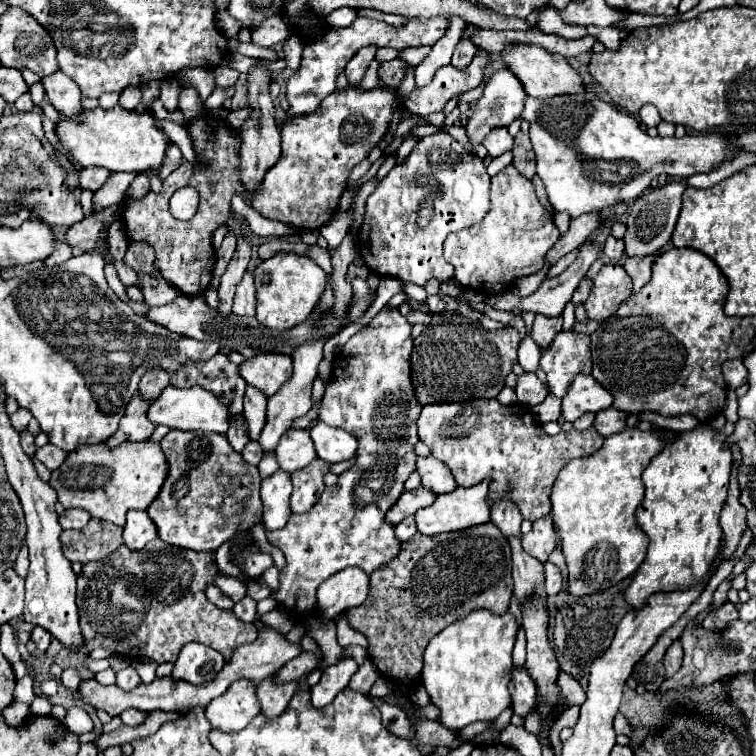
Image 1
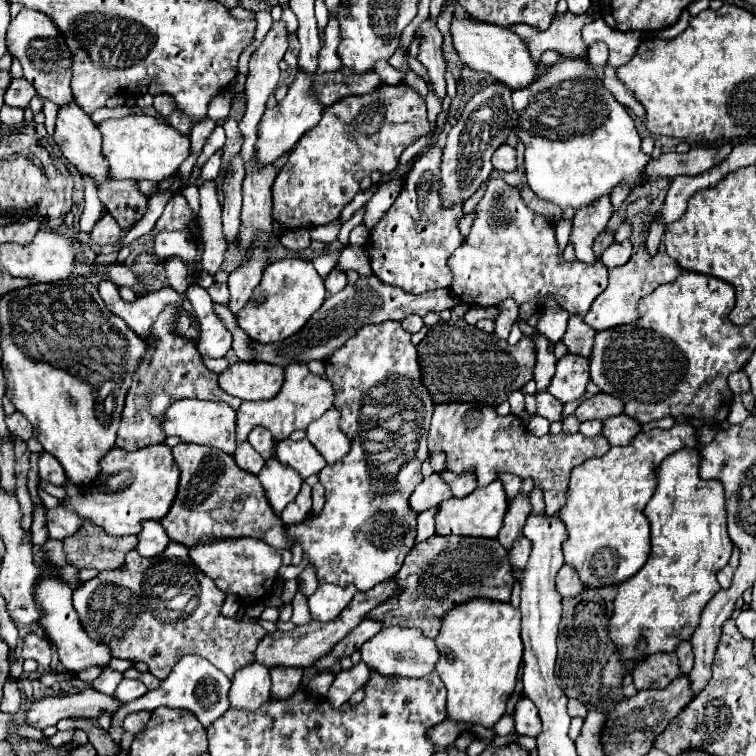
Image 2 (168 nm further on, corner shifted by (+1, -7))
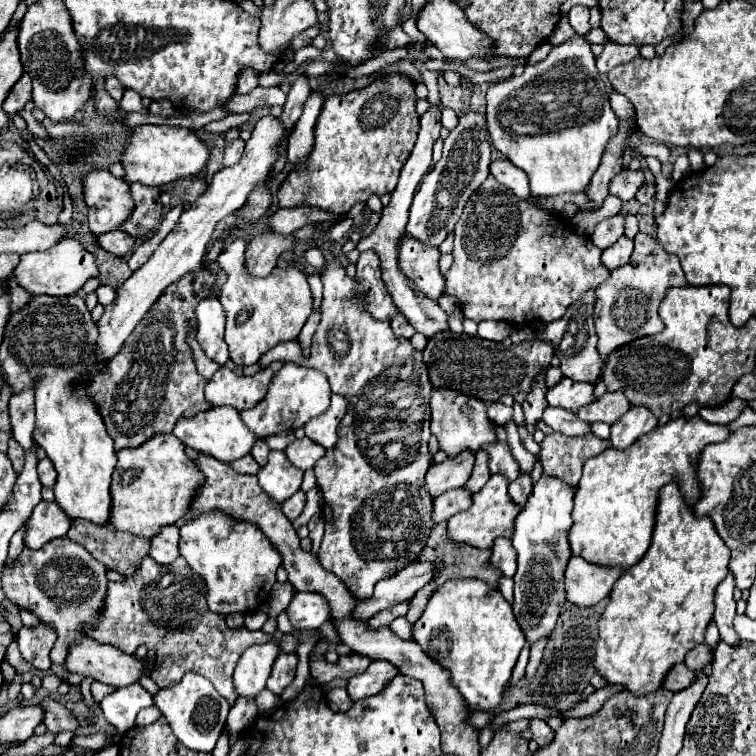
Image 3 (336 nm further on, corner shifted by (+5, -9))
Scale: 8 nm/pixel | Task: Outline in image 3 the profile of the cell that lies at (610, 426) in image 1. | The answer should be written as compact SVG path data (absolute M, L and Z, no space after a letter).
M644 406L630 408L618 422L612 424L612 432L610 432L612 448L624 450L632 446L640 436L654 430L656 422L658 420L652 416L652 412L648 412L648 408Z

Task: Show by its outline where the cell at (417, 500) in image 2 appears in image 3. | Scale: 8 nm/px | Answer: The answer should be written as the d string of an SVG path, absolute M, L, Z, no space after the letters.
M464 452L460 460L444 460L442 464L430 466L426 474L426 484L424 484L426 492L432 498L438 498L448 490L462 488L468 480L468 472L472 470L472 460L474 460L474 454Z

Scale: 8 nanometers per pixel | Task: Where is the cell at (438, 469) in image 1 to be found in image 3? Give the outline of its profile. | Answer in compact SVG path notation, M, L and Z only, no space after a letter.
M484 450L476 452L476 460L474 460L474 468L470 474L470 480L464 484L464 490L468 490L470 494L476 494L490 478L490 470L488 470L488 454Z

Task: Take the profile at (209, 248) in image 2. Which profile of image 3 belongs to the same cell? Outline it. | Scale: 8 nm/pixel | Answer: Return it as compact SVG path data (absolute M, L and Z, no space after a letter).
M237 238L220 252L218 266L228 274L226 284L220 288L218 300L226 312L226 344L230 358L238 366L258 362L258 358L284 340L296 340L304 322L312 314L312 292L308 280L296 268L276 268L266 278L251 276L246 272L247 243Z

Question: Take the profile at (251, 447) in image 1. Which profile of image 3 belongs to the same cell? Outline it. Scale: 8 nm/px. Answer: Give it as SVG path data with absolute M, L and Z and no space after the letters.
M246 454L246 456L242 456L240 460L234 460L234 462L230 462L230 466L234 468L234 472L238 472L238 474L256 474L258 472L258 462L250 456L250 454Z

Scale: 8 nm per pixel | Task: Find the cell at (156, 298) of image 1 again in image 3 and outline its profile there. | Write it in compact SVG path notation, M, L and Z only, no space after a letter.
M110 230L98 236L98 242L104 250L108 252L116 252L118 256L124 256L122 252L132 252L136 240L132 236L128 236L128 232L122 230Z

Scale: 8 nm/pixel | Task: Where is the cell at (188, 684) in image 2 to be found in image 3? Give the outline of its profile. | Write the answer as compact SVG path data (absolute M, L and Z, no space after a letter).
M186 672L180 682L176 682L170 688L162 688L154 696L154 706L162 712L162 716L172 726L176 738L190 750L198 752L212 752L216 746L216 740L226 724L226 716L230 710L230 704L226 698L222 698L212 682L204 678L198 672Z

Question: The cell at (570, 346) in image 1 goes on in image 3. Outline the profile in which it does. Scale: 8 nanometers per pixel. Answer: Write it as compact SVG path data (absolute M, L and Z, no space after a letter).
M562 376L560 382L556 382L552 388L548 388L546 398L548 398L550 406L560 406L564 410L576 412L580 406L594 402L592 390L594 390L592 384L576 382L576 380Z

